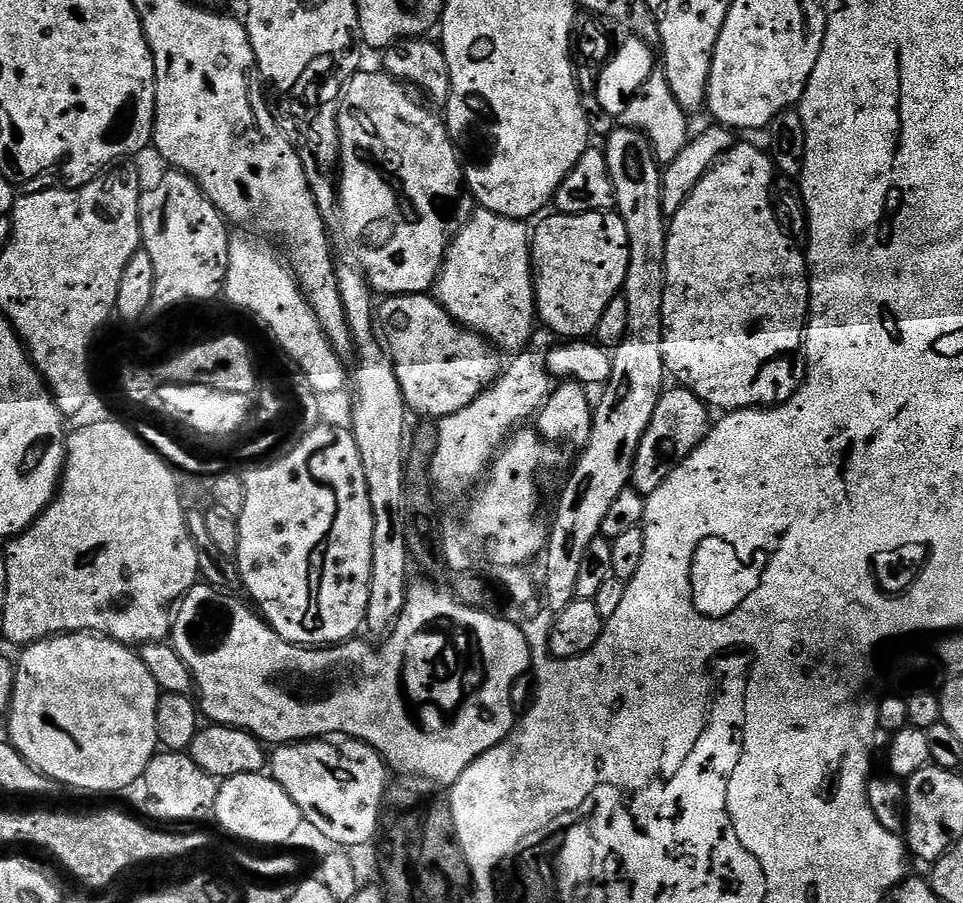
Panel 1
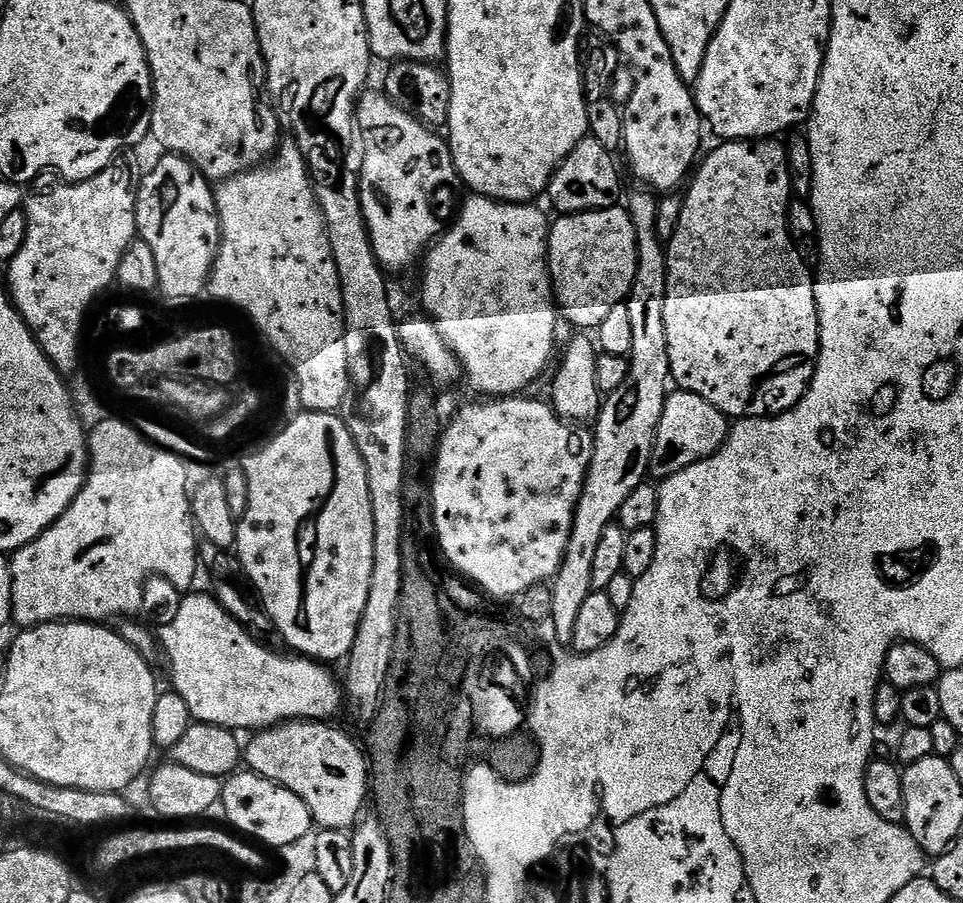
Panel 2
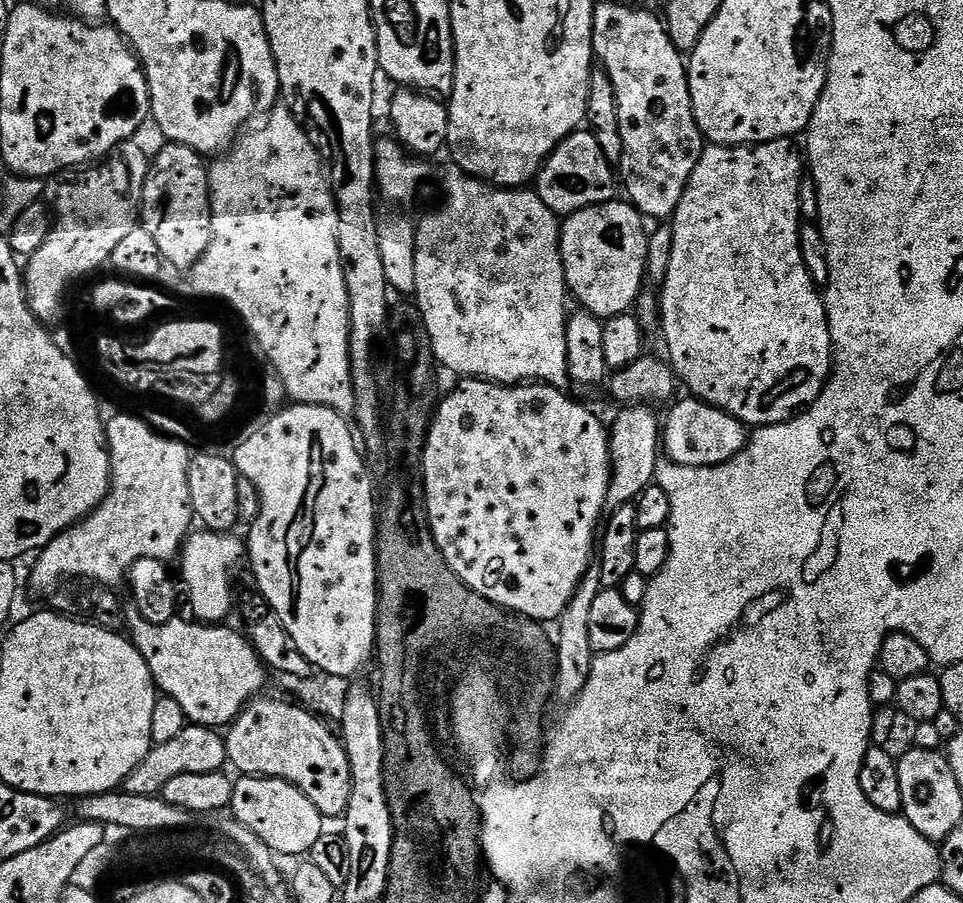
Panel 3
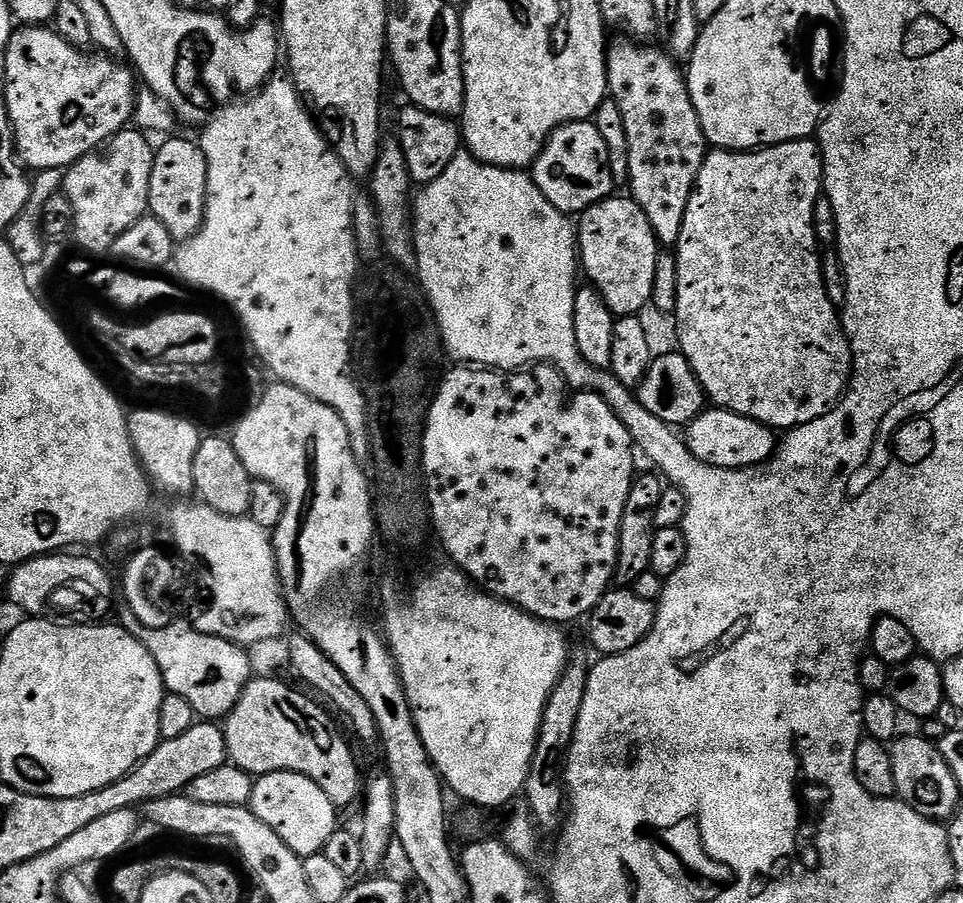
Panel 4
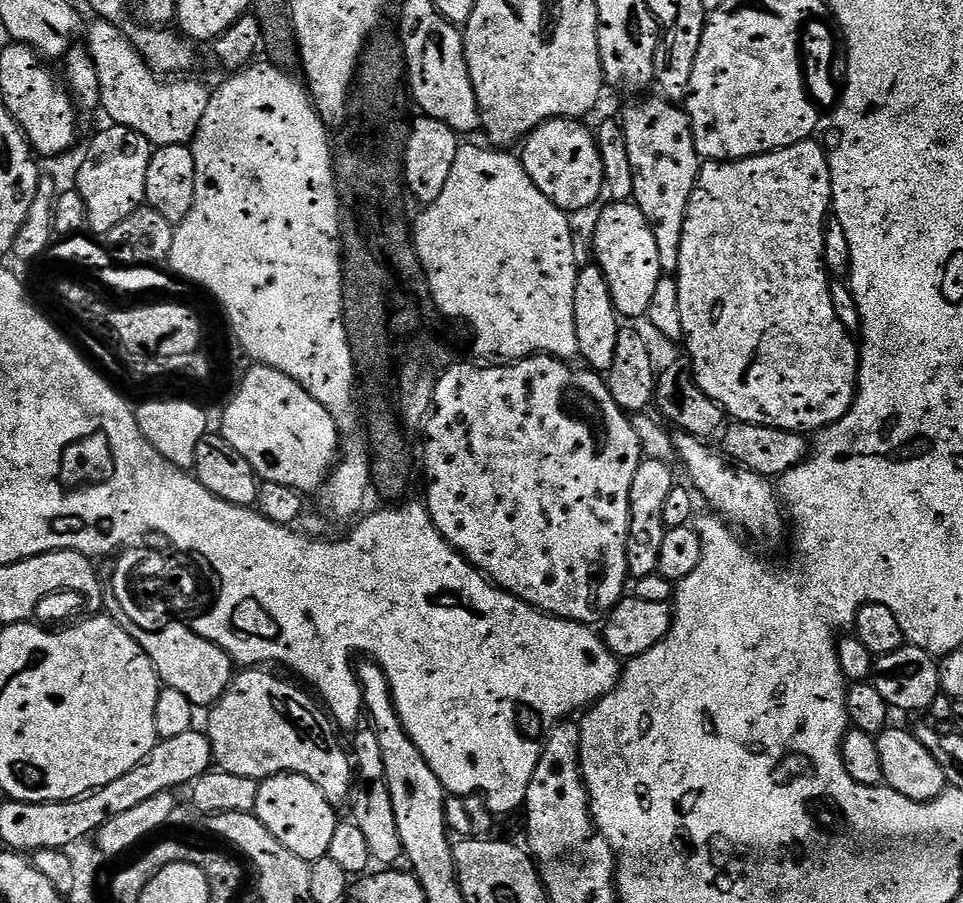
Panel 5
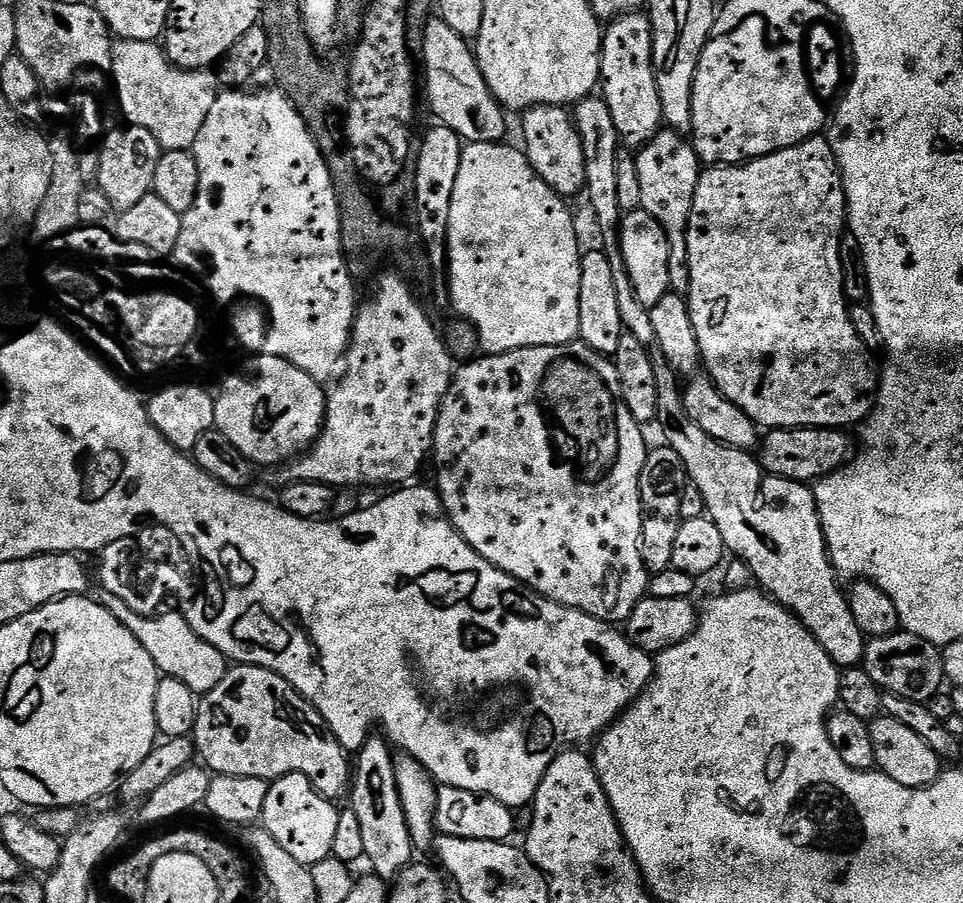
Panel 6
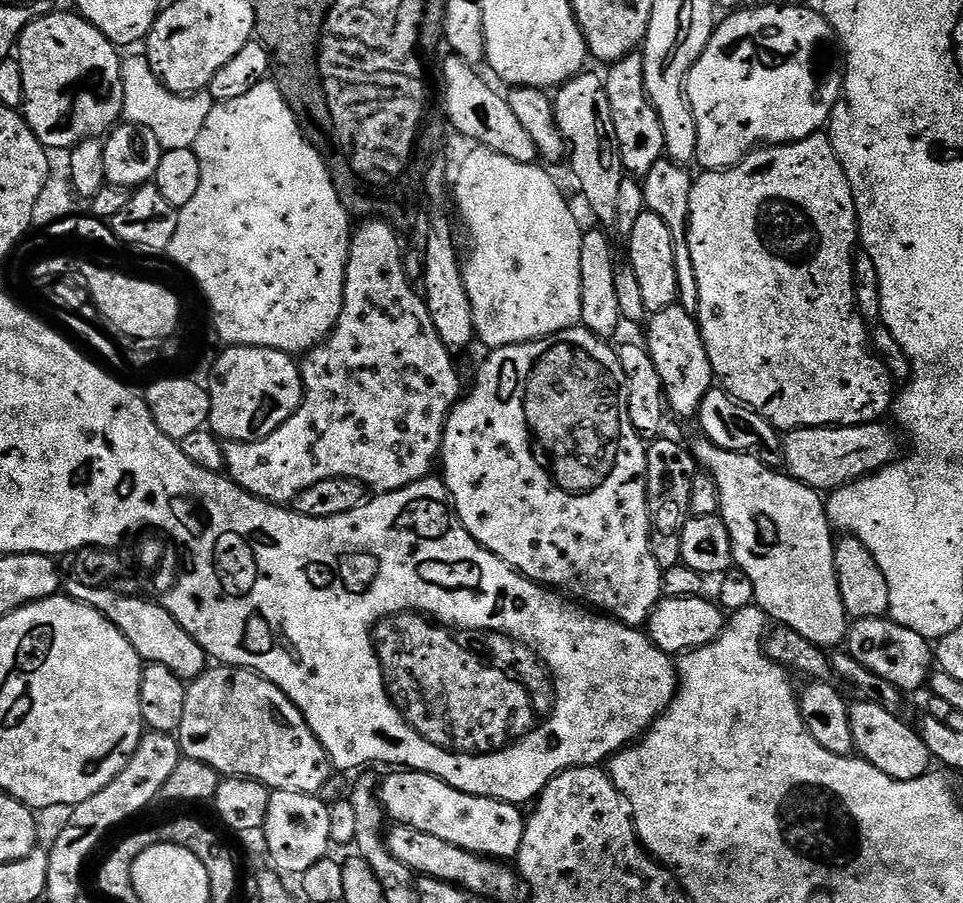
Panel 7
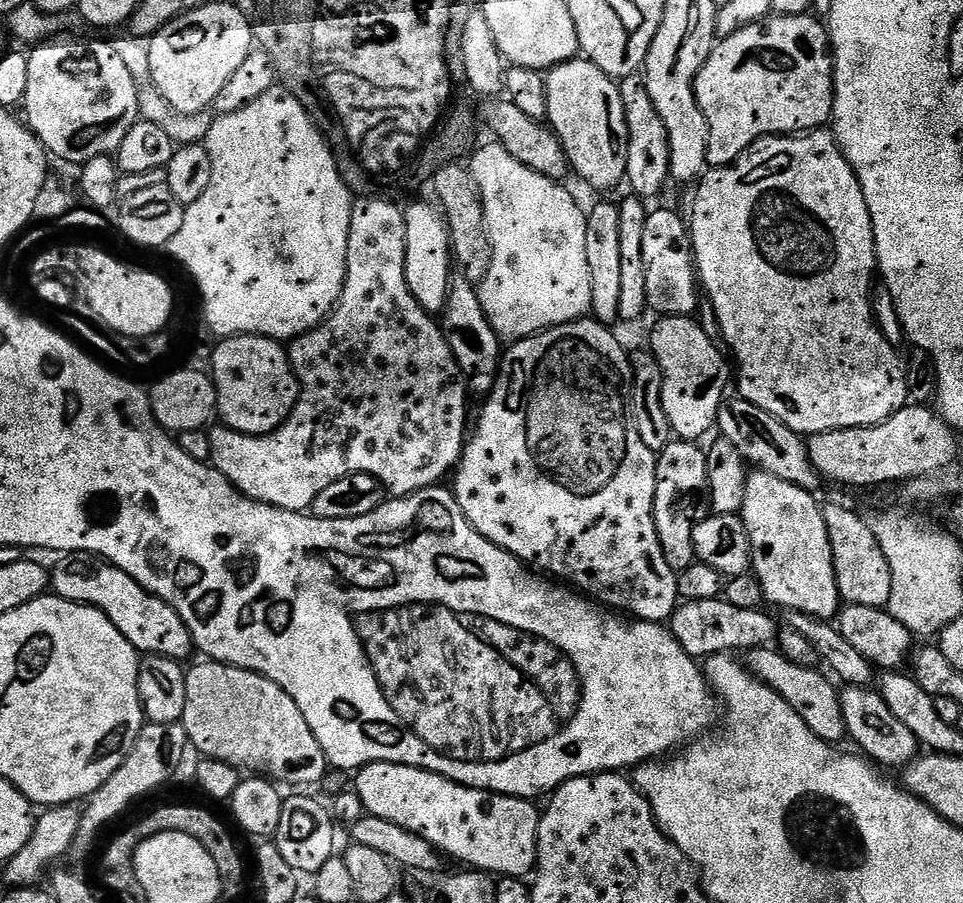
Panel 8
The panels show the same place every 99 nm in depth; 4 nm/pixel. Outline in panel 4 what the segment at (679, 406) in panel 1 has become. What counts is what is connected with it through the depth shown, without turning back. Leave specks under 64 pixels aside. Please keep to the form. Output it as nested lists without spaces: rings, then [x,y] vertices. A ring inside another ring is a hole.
[[[719,406],[704,411],[686,426],[686,443],[690,454],[715,468],[753,468],[765,464],[776,453],[778,436],[767,424]]]

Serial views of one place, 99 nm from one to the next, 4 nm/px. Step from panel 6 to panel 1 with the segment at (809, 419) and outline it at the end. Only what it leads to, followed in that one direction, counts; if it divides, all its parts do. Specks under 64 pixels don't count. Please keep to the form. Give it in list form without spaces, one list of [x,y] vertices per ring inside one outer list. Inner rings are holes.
[[[733,143],[729,152],[721,154],[719,162],[709,168],[694,190],[682,202],[682,210],[670,218],[666,228],[666,258],[664,259],[664,297],[662,298],[662,358],[664,371],[677,385],[689,388],[709,409],[724,408],[725,413],[739,408],[770,408],[785,404],[804,380],[804,326],[808,323],[808,262],[803,251],[795,248],[793,237],[780,229],[774,207],[774,169],[772,159],[763,147]]]

